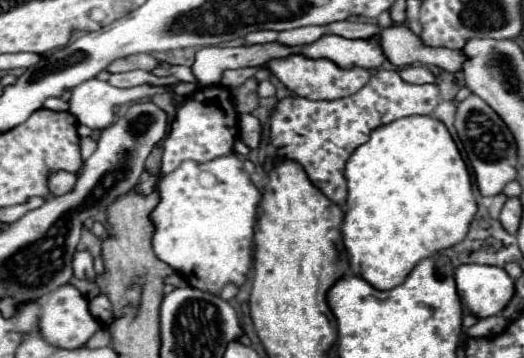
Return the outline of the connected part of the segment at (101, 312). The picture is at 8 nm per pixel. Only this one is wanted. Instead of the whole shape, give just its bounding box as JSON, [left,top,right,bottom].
[89,295,111,323]

